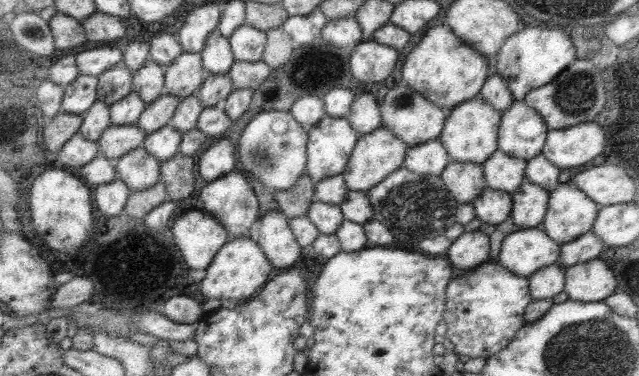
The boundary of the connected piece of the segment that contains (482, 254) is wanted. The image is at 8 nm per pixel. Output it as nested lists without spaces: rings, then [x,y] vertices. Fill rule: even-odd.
[[[467,231],[452,240],[445,257],[455,268],[456,272],[477,269],[490,262],[489,236],[481,231]]]

